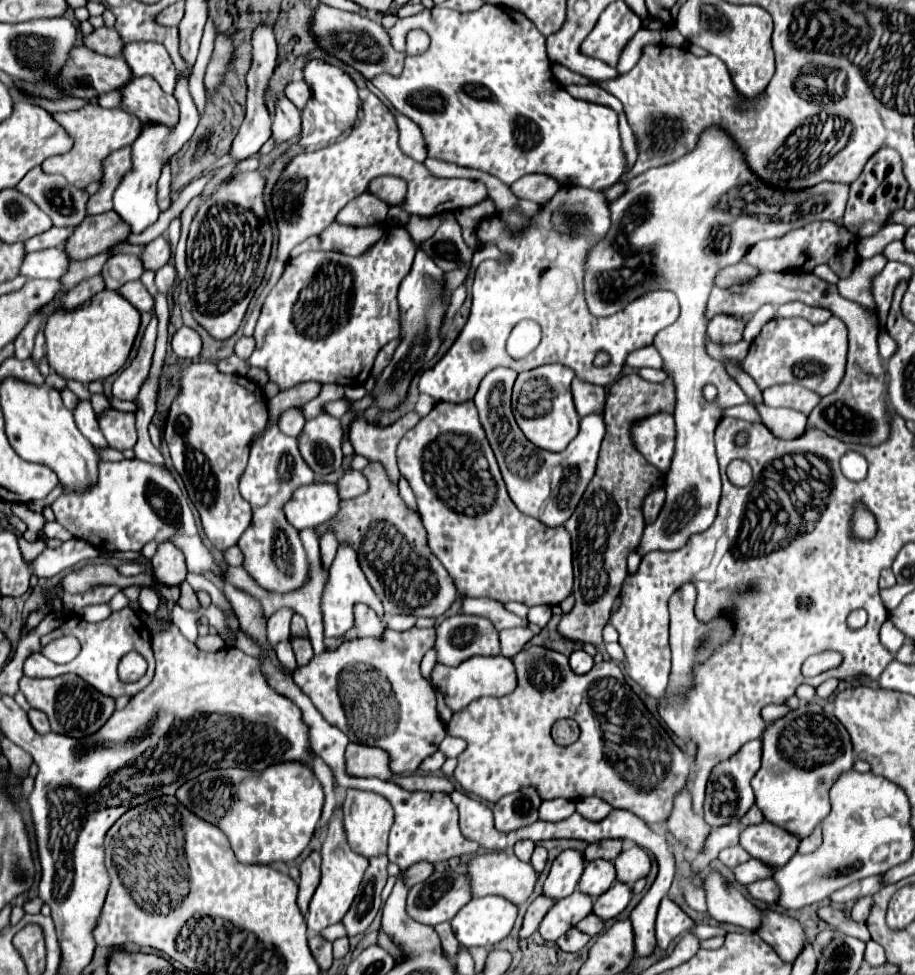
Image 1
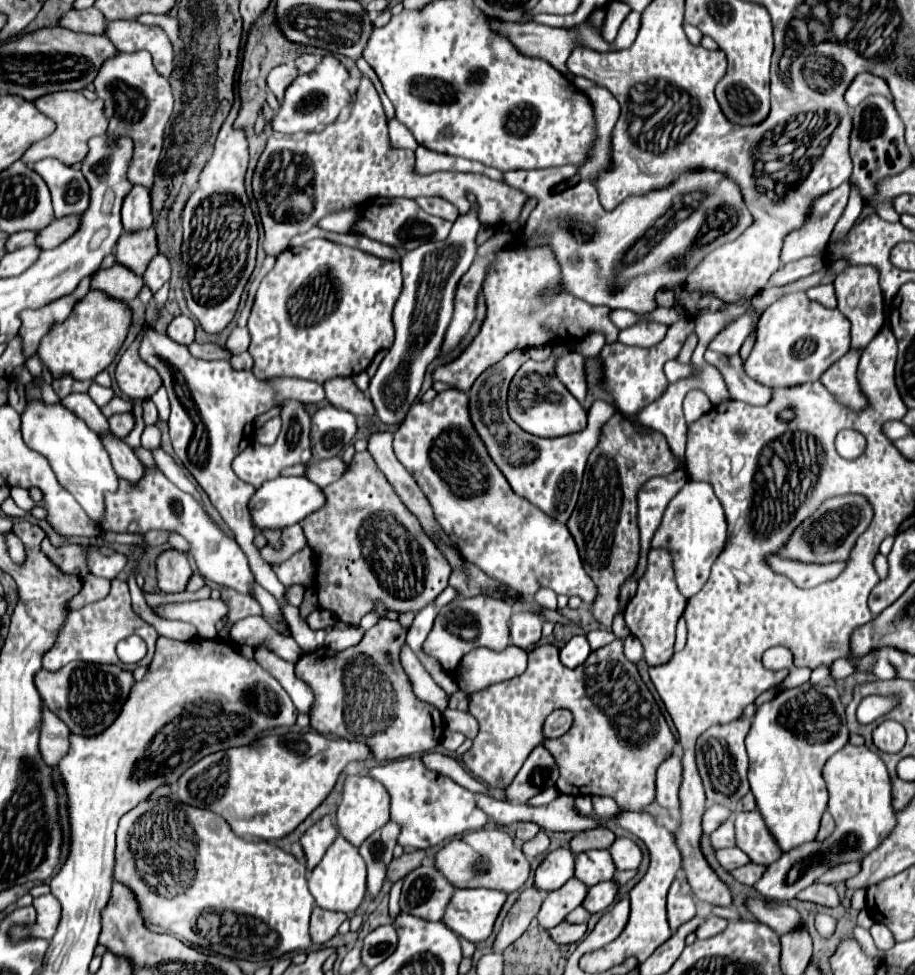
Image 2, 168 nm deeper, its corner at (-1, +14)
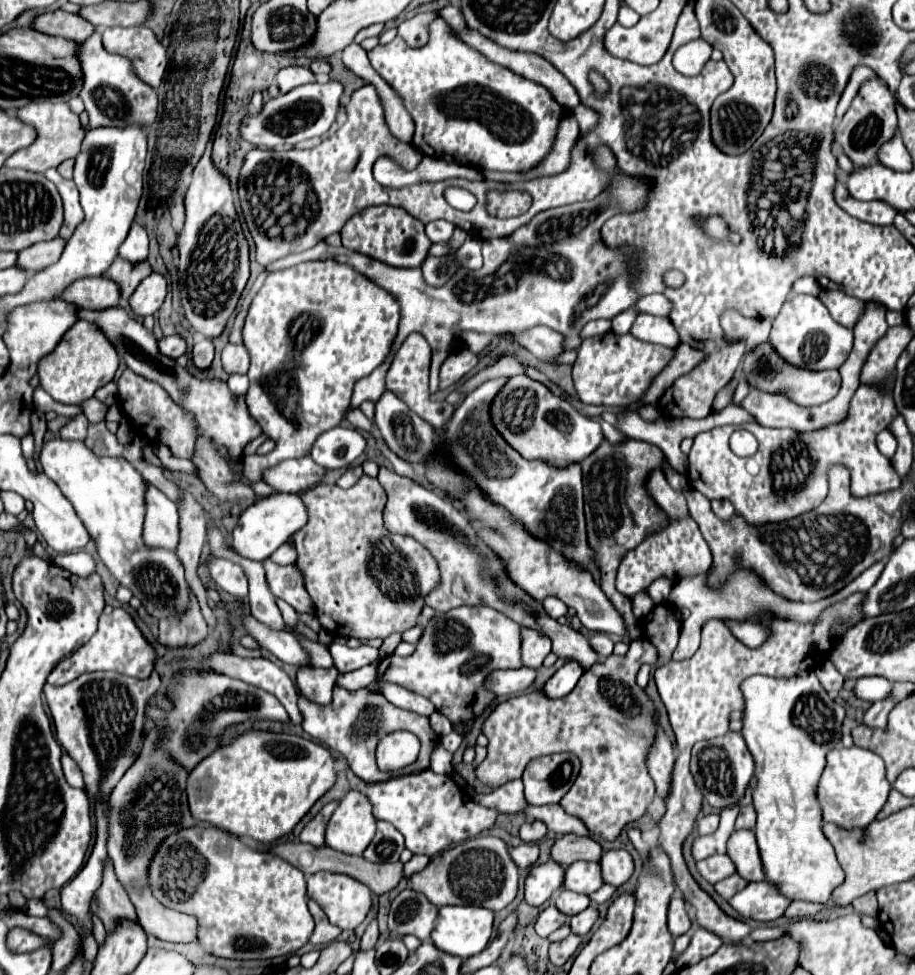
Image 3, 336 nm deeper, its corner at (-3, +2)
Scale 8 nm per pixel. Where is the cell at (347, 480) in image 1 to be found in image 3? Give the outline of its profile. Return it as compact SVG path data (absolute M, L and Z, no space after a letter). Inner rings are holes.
M311 457L301 459L287 459L263 471L263 481L271 485L275 491L285 493L299 493L317 485L323 479L325 469L319 467Z

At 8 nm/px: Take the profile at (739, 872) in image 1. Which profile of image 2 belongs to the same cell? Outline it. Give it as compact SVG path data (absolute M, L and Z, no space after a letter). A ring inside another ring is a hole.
M733 847L733 849L719 849L717 851L717 859L727 871L733 871L733 869L743 867L743 865L749 863L749 857L745 857L745 853L741 849L737 849L737 847Z

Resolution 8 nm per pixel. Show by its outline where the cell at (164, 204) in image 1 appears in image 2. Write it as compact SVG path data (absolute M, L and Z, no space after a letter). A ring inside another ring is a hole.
M137 51L119 53L117 57L105 61L93 85L97 95L105 101L105 113L109 117L109 145L113 145L115 139L121 137L129 137L133 141L133 157L127 169L129 183L153 187L165 141L165 127L173 115L175 105L169 81L155 71L151 55L147 51Z

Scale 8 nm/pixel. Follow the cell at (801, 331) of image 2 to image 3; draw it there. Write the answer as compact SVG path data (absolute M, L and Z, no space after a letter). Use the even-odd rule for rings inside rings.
M795 295L785 301L781 313L773 321L769 335L771 345L791 365L807 369L839 369L853 349L853 329L839 325L827 307L813 295Z

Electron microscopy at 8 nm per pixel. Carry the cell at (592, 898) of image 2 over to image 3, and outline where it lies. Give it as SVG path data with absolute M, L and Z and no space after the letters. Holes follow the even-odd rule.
M591 905L591 907L587 907L585 911L573 915L573 917L569 919L569 927L571 927L571 931L573 931L575 935L585 935L585 933L589 933L589 929L593 927L595 921L597 921L597 909Z

